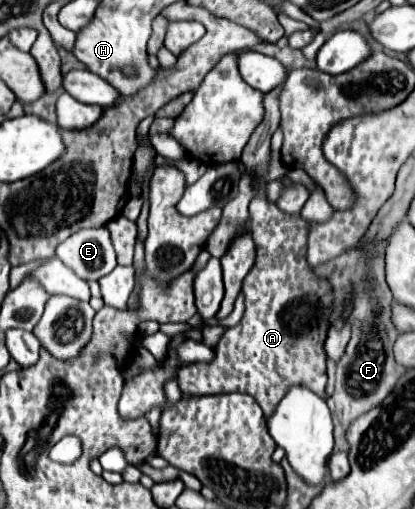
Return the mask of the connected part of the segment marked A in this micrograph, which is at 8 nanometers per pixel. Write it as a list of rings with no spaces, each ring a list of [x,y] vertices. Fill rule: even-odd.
[[[281,87],[265,95],[265,119],[261,121],[259,129],[255,129],[241,155],[245,171],[251,173],[251,179],[257,183],[255,197],[249,203],[249,221],[255,235],[257,261],[245,277],[241,289],[245,295],[243,319],[221,335],[219,343],[213,349],[213,361],[191,363],[177,371],[177,381],[183,395],[203,397],[223,395],[231,391],[249,393],[261,405],[265,417],[271,417],[269,413],[277,409],[279,401],[287,395],[287,389],[291,385],[303,385],[319,397],[329,399],[325,393],[325,361],[329,357],[333,363],[339,363],[339,357],[343,357],[351,335],[347,321],[339,319],[331,325],[329,319],[335,313],[333,287],[327,279],[315,277],[313,267],[307,265],[309,223],[301,219],[299,213],[283,213],[275,203],[267,199],[265,193],[265,175],[271,157],[271,135],[279,127],[279,91]]]

